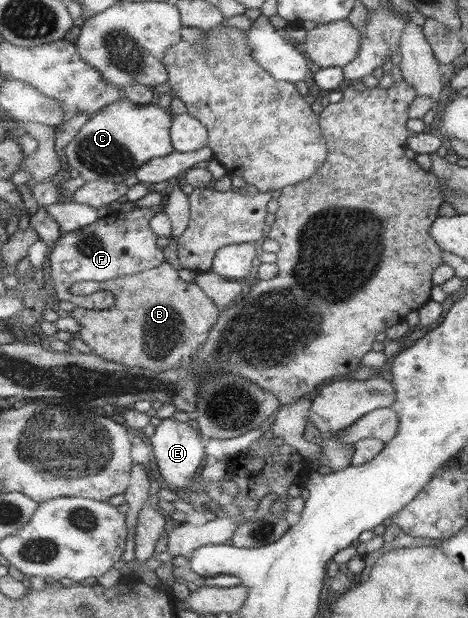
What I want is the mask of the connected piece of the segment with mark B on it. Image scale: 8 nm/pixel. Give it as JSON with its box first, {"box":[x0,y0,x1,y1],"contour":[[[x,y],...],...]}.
{"box":[70,262,222,372],"contour":[[[166,262],[157,268],[125,278],[105,282],[81,281],[71,287],[71,292],[77,296],[106,294],[115,298],[115,304],[111,309],[97,311],[76,307],[70,314],[81,324],[80,340],[93,353],[113,363],[143,367],[155,372],[190,366],[193,356],[200,350],[201,344],[207,343],[207,338],[210,337],[211,331],[222,315],[215,301],[211,300],[195,282],[181,280],[177,268],[173,268]]]}

